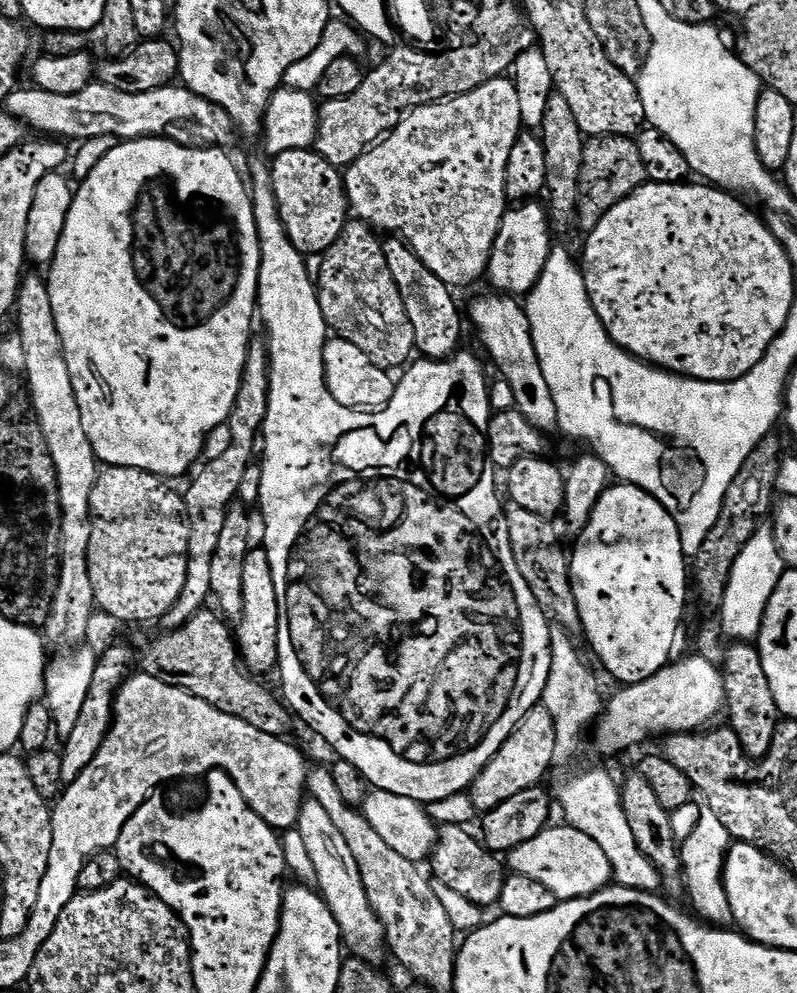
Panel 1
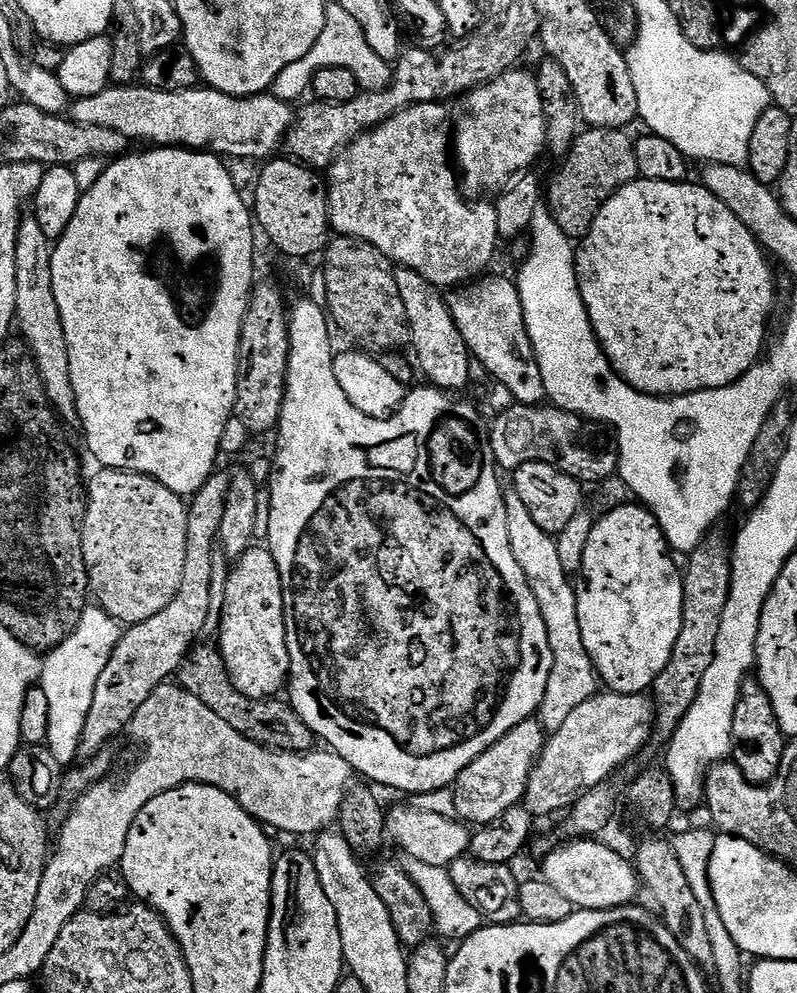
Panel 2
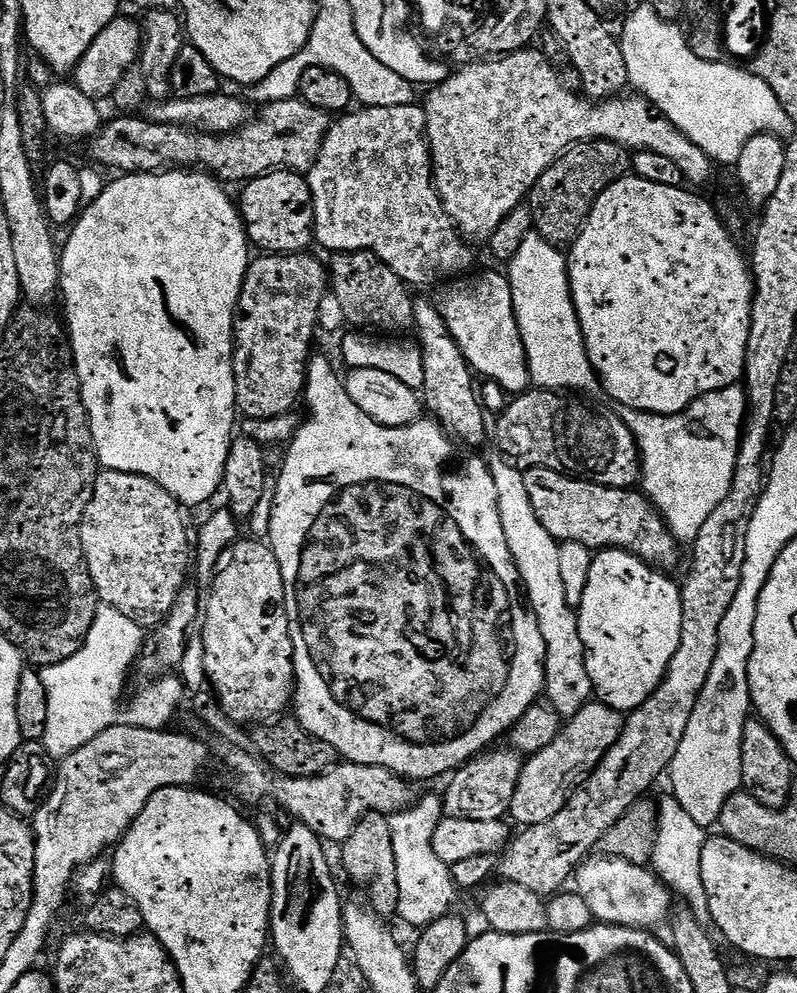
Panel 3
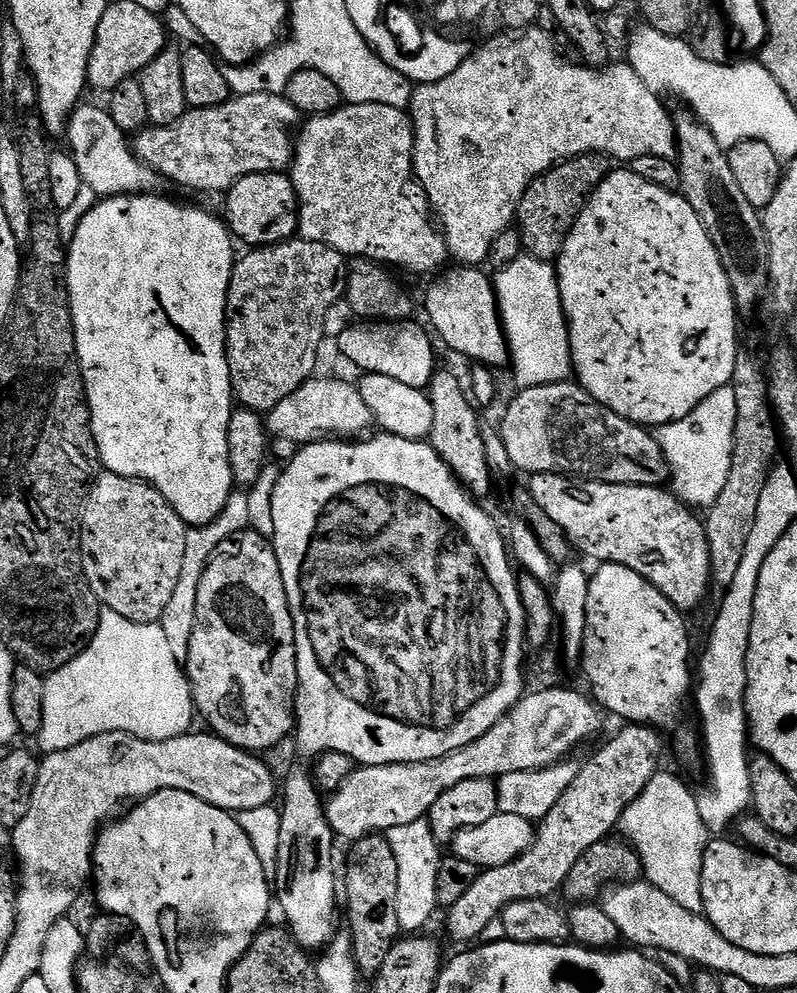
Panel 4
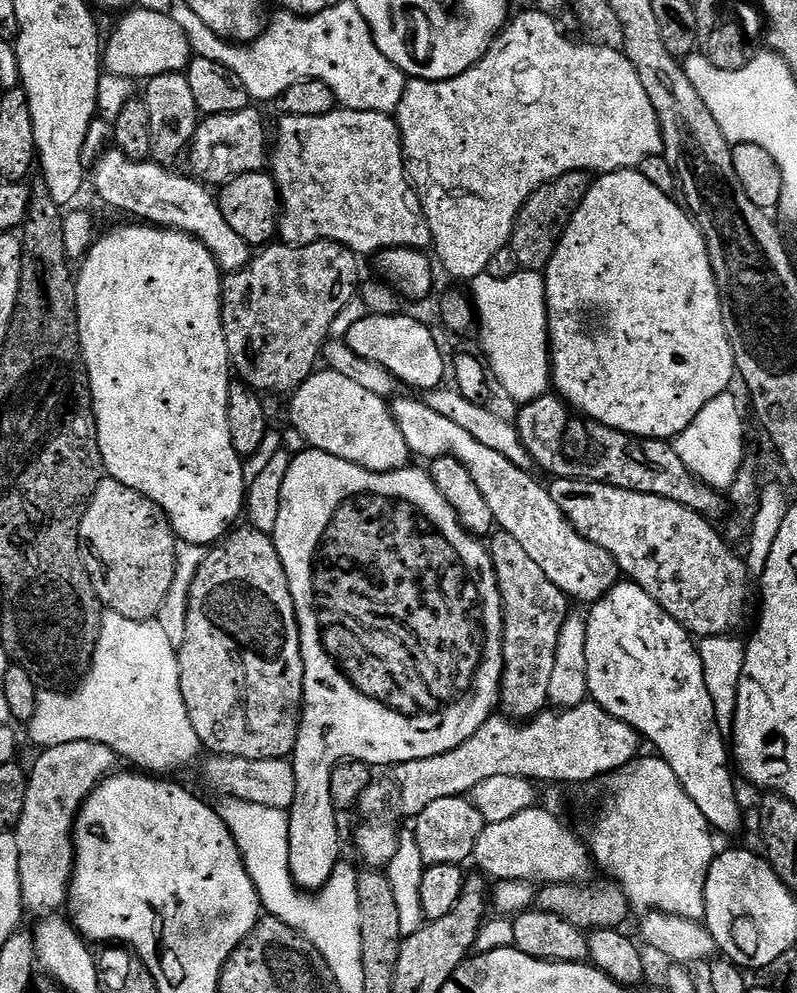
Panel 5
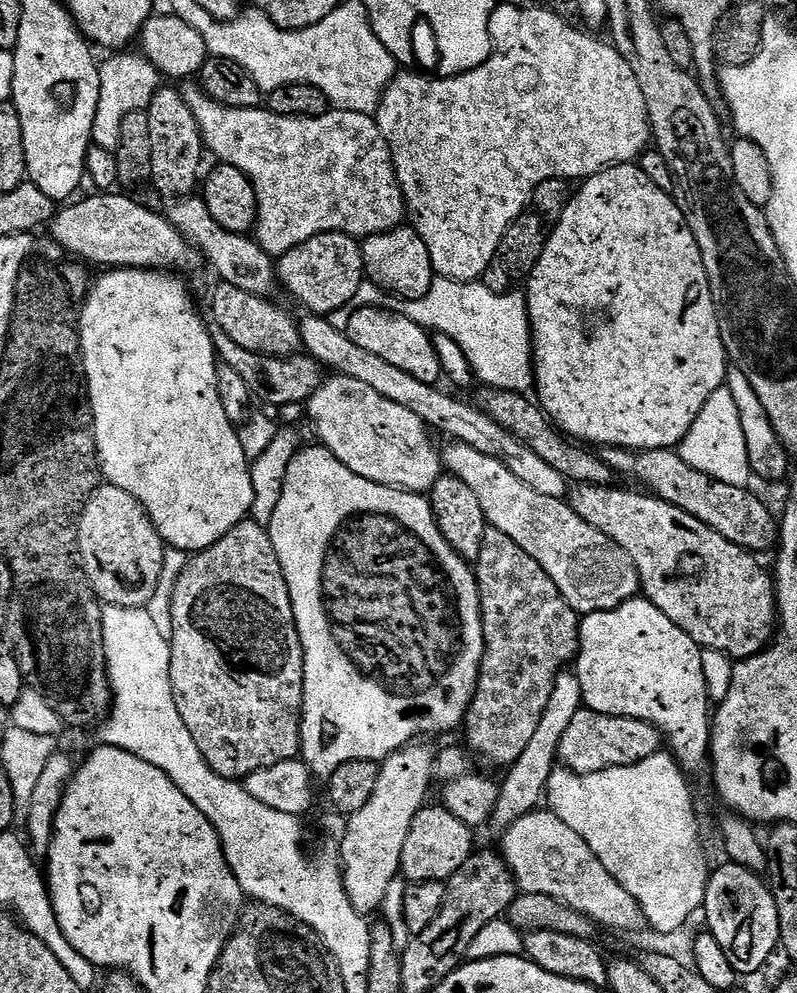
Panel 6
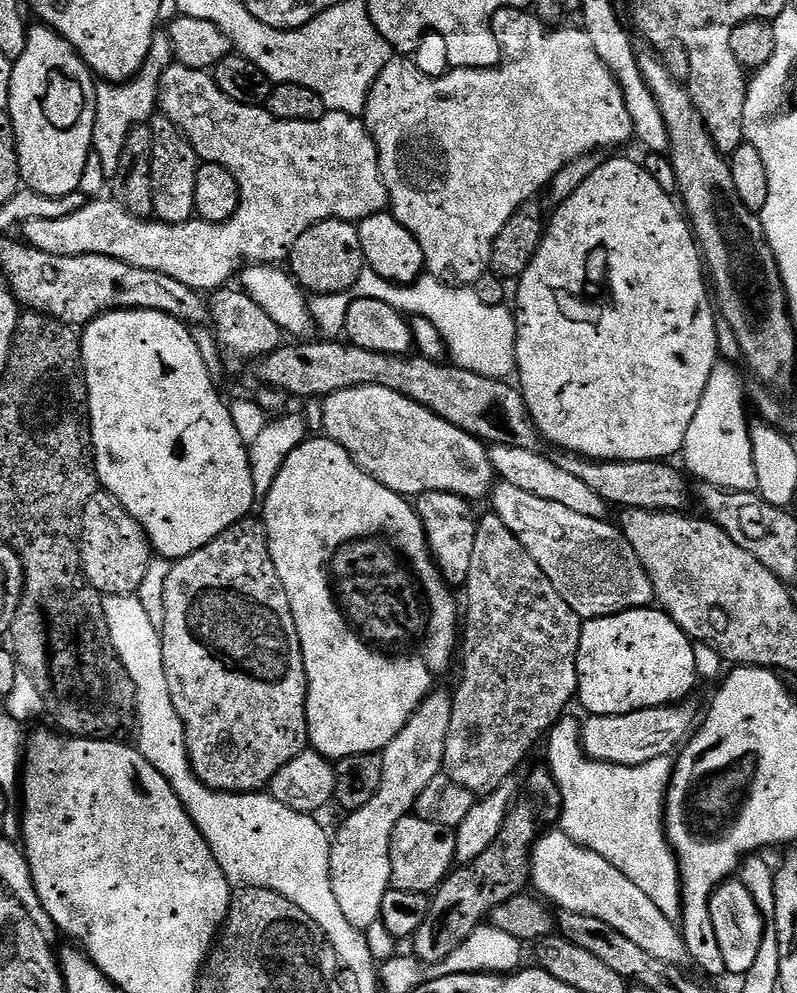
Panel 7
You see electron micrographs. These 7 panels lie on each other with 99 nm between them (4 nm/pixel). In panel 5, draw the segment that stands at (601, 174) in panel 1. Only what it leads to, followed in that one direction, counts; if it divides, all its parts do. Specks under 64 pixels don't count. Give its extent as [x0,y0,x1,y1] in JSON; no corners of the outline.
[510,172,593,273]

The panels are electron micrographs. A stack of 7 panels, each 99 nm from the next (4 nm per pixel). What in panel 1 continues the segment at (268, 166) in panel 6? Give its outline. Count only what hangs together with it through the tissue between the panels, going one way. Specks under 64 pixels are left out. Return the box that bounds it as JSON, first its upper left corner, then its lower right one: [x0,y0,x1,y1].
[343,78,522,290]

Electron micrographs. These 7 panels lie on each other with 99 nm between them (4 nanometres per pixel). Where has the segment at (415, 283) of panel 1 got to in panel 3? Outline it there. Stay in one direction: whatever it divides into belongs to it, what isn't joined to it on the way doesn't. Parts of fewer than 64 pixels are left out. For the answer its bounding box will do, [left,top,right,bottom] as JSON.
[414,299,490,446]

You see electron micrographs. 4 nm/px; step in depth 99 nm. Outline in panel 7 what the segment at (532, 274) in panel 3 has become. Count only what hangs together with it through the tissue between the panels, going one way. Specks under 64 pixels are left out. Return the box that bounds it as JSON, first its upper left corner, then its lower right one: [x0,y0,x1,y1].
[354,274,517,380]

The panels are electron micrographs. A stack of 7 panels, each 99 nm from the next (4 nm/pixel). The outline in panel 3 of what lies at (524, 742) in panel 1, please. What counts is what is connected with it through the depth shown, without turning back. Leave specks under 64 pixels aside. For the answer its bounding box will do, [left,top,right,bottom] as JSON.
[442,751,522,822]

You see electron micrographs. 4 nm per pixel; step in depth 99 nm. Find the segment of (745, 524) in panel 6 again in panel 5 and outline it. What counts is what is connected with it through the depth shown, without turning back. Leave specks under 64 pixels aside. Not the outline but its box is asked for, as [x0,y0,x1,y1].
[516,394,725,522]

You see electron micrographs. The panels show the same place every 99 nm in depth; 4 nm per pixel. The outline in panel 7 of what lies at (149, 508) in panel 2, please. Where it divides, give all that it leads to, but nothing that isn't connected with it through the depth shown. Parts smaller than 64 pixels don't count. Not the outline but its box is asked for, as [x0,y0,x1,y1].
[80,490,154,596]

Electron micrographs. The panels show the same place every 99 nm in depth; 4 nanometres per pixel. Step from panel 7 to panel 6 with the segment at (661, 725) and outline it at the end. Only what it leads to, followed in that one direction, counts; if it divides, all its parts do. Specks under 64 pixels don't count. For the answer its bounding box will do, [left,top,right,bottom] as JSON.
[558,710,662,776]

